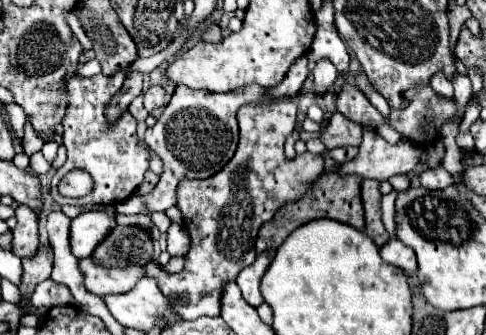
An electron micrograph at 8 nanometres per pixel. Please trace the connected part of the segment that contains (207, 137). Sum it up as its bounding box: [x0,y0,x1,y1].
[115,56,309,214]

